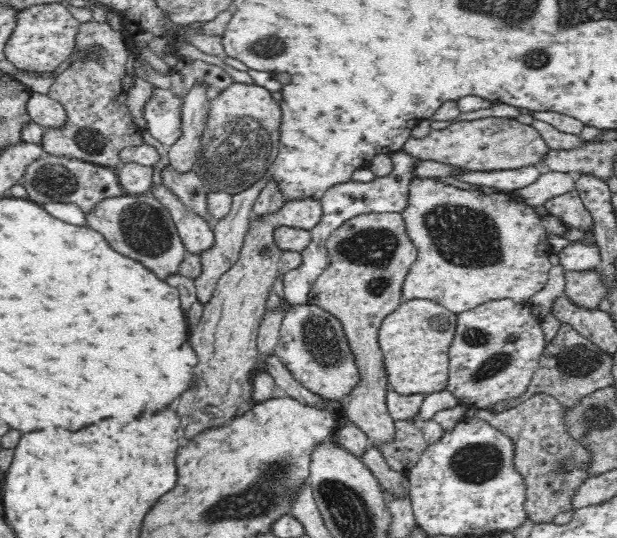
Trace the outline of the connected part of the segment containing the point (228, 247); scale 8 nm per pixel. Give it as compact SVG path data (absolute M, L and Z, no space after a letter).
M267 171L266 174L267 176L261 179L261 181L258 181L255 185L249 186L249 189L231 195L232 206L230 212L212 226L213 245L211 245L209 249L205 249L204 252L199 253L202 271L194 280L196 301L206 305L213 295L219 277L221 277L225 271L228 271L233 263L237 261L244 243L245 233L249 231L249 221L253 213L253 204L257 199L257 195L259 195L259 191L261 191L261 187L265 187L265 183L269 181L271 172Z

